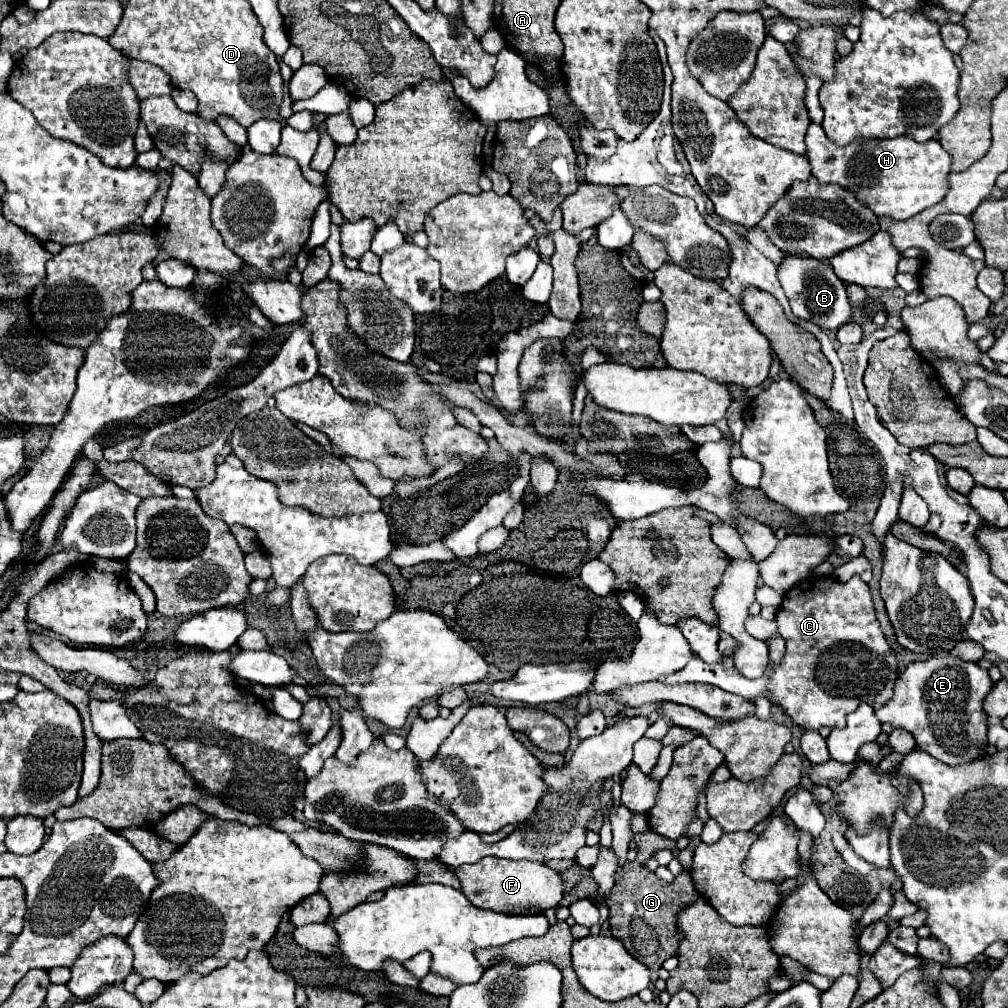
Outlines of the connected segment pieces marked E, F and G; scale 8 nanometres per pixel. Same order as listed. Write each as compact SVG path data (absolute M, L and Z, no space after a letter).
M953 655L929 657L927 661L913 661L907 665L907 669L899 675L895 683L893 697L889 699L889 703L877 709L875 715L881 723L891 723L893 727L907 729L915 737L917 747L931 753L935 759L947 765L971 763L979 755L975 747L987 743L987 715L983 711L983 697L991 691L991 687L993 683L989 679L989 673L977 663L969 663Z
M485 857L473 865L463 865L457 871L465 897L481 909L507 915L539 915L545 909L557 907L563 899L563 879L559 873L535 861L511 861L501 857Z
M645 829L635 835L635 841L637 859L631 863L627 861L615 871L615 885L605 895L605 903L609 907L609 925L613 937L619 939L635 959L645 963L651 969L651 979L657 981L657 971L661 969L663 961L677 955L679 943L683 939L683 931L679 929L679 913L689 903L695 903L695 899L699 899L699 893L695 891L689 873L677 875L675 881L667 885L647 869L647 861L659 849L675 849L675 843L671 839L665 839L663 835L657 835L651 829Z

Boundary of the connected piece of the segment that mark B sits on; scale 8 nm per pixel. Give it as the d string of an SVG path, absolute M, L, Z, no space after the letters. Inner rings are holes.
M787 255L787 259L779 265L777 271L795 317L807 319L819 325L821 329L829 329L829 331L837 331L843 323L849 321L851 305L845 295L845 283L837 279L837 275L833 273L833 267L817 259L801 259L797 255Z

